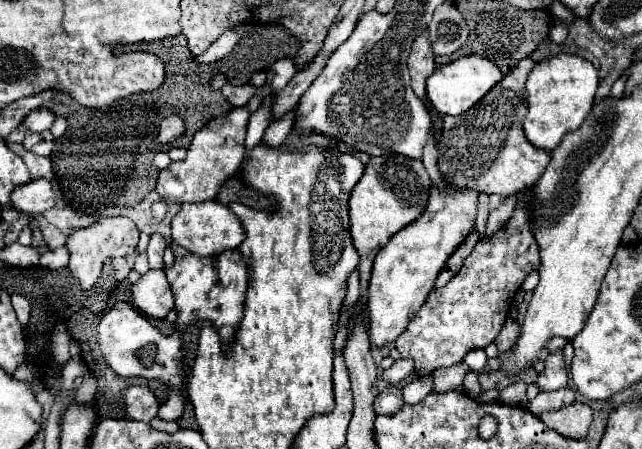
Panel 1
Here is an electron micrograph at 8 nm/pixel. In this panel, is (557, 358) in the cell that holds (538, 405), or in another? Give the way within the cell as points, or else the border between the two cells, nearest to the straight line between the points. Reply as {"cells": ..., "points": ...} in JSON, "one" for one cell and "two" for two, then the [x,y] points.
{"cells":"two","points":[[541,391],[559,390],[564,388],[564,386],[569,385]]}

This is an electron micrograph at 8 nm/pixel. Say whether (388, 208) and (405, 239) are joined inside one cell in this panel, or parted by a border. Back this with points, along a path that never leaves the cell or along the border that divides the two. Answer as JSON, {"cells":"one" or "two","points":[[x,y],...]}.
{"cells":"two","points":[[386,245],[394,234],[397,234],[404,226],[409,226],[410,222],[414,222],[416,218]]}

